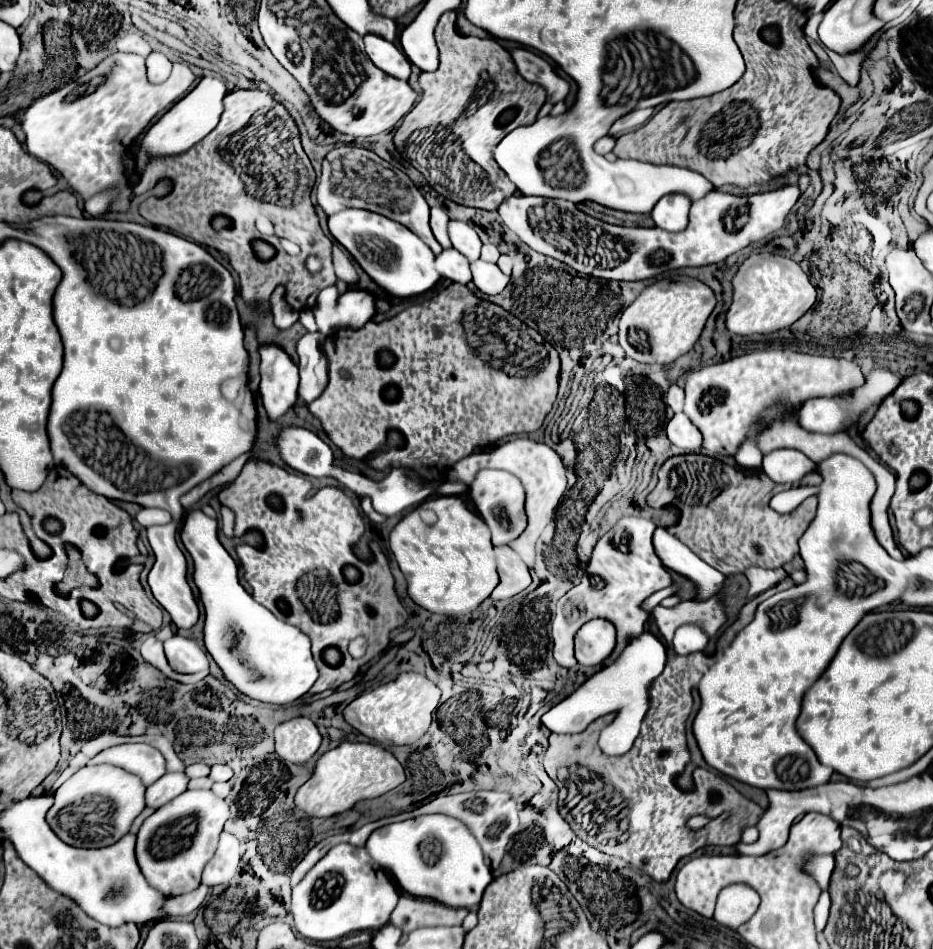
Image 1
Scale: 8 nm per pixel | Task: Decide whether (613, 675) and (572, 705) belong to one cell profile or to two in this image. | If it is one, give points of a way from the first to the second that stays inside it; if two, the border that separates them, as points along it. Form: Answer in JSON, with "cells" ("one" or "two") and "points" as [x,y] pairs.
{"cells":"one","points":[[593,694]]}

